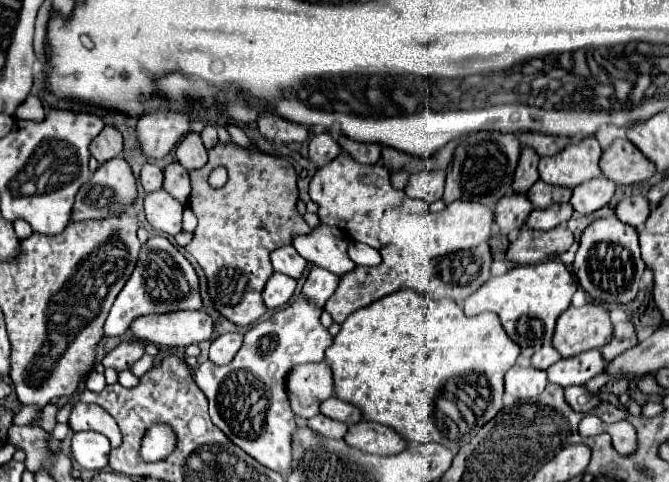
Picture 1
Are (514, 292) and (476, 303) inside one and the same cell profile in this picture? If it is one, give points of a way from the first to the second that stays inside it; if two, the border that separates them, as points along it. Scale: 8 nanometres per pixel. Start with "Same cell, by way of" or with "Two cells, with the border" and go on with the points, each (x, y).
Same cell, by way of (494, 292)

